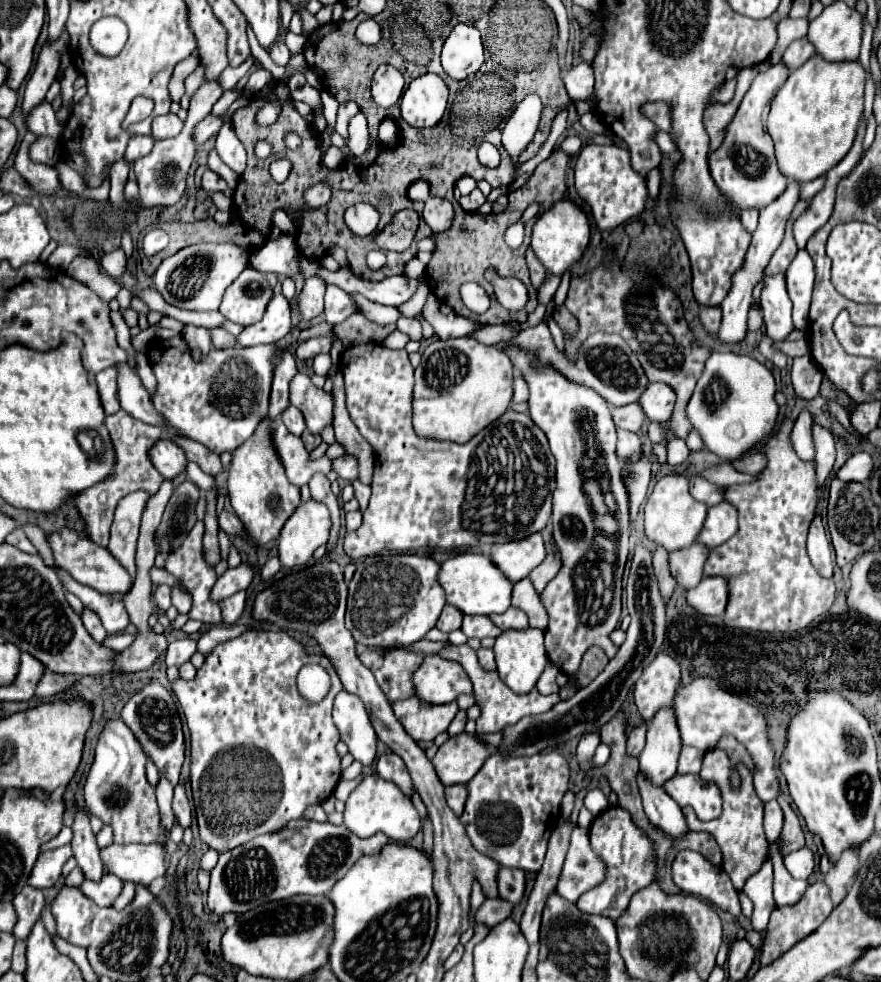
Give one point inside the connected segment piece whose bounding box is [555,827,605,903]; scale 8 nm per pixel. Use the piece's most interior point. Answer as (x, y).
(582, 869)

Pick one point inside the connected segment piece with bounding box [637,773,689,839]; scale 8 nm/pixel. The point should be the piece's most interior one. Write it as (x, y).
(663, 812)

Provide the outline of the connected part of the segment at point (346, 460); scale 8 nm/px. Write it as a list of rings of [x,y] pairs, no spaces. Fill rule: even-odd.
[[[341,455],[341,457],[333,459],[333,471],[345,481],[355,481],[357,479],[357,461],[355,461],[355,457]]]

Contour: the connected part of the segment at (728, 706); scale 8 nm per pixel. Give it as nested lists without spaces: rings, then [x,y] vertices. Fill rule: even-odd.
[[[697,679],[677,691],[675,715],[677,715],[677,727],[681,733],[683,745],[691,745],[701,751],[709,751],[709,749],[715,749],[719,739],[725,735],[733,735],[739,743],[743,743],[757,765],[757,773],[753,775],[757,795],[763,801],[771,801],[777,797],[779,783],[775,783],[773,747],[765,733],[765,717],[757,707],[751,707],[739,695],[725,693],[715,681]]]

